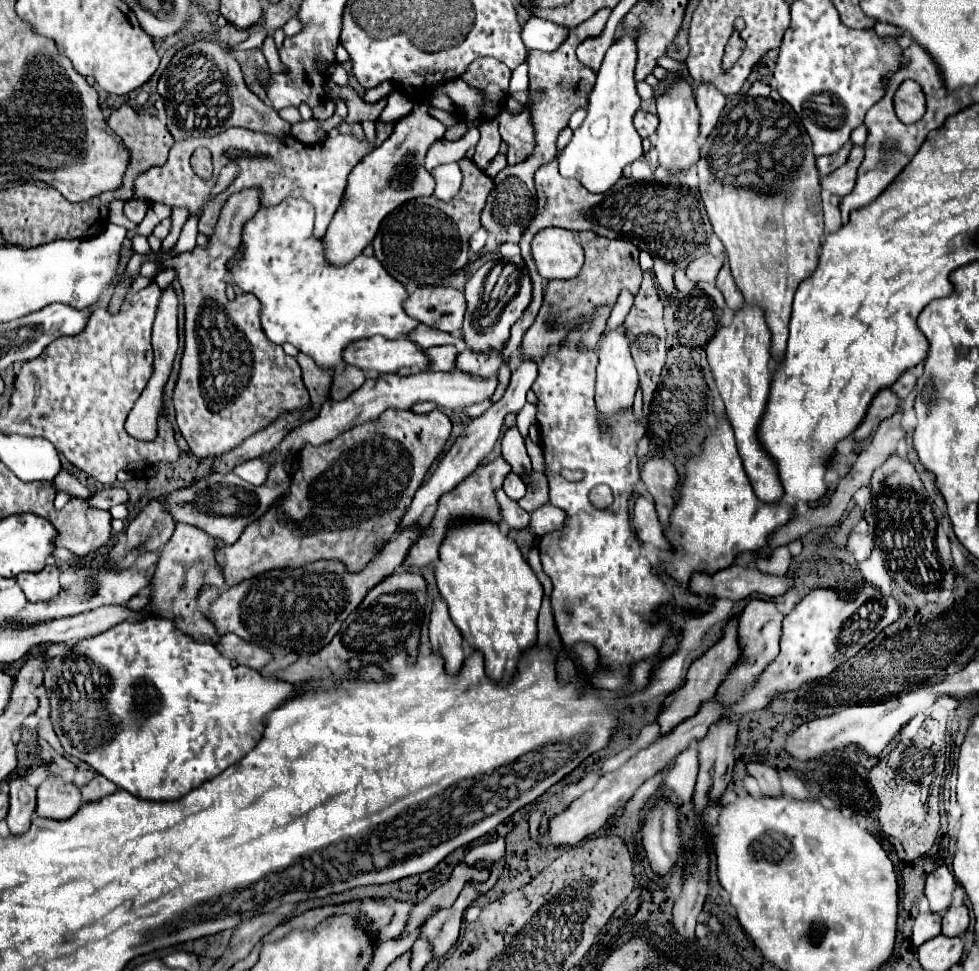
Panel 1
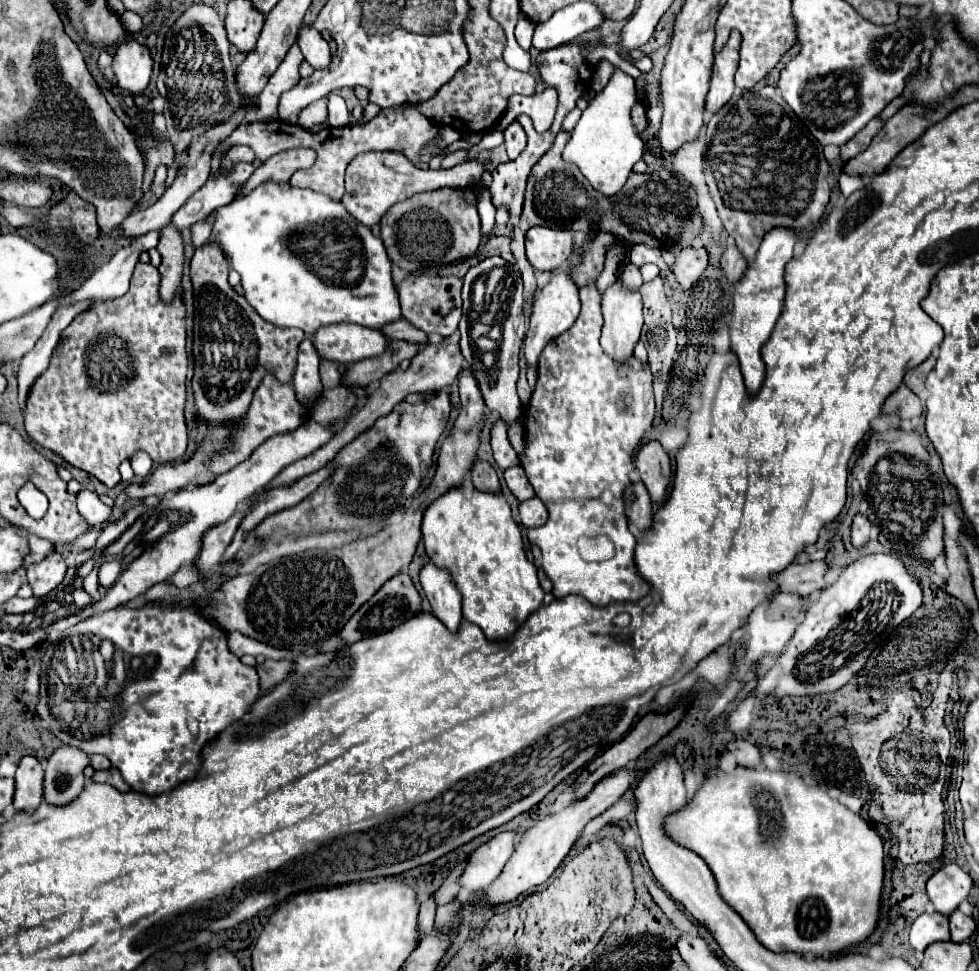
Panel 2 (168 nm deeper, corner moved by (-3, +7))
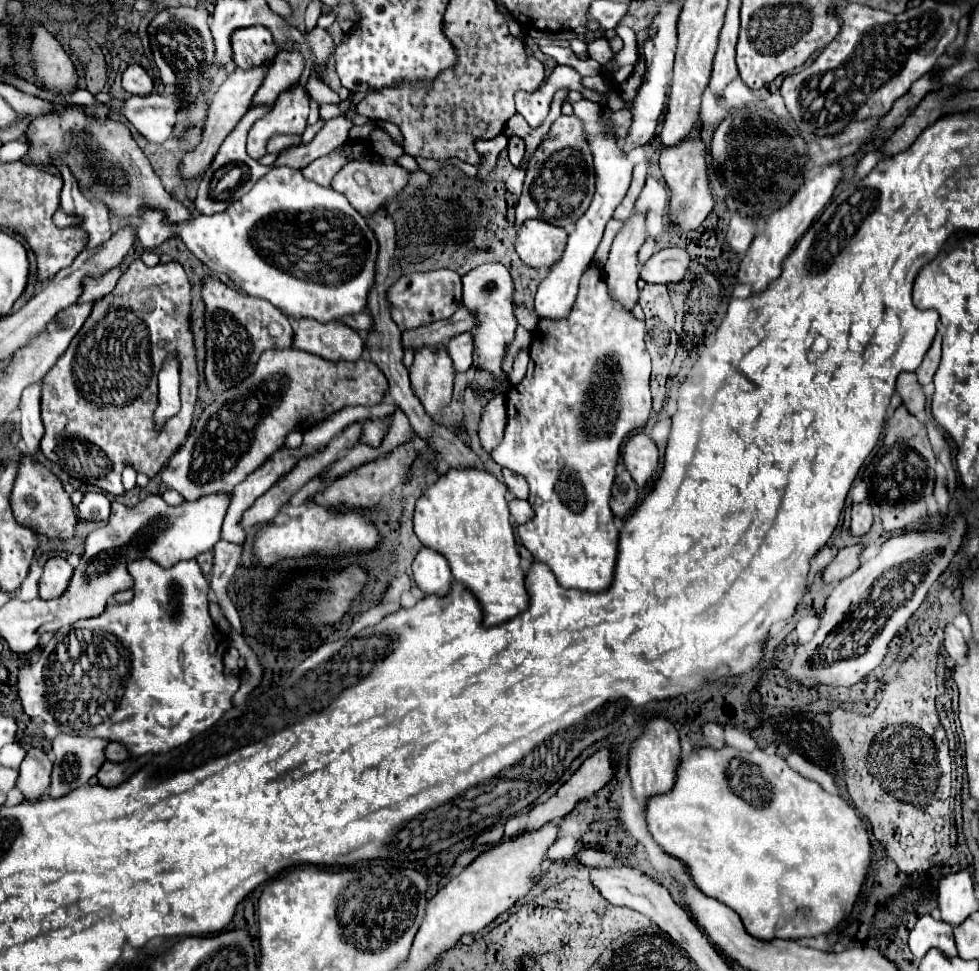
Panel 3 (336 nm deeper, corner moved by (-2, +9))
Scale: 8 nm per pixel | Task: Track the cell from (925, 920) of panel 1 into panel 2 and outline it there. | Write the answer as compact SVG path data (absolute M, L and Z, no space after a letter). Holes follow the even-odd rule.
M923 913L911 925L909 941L917 951L925 951L931 943L947 941L947 939L951 939L949 923L947 917L941 913Z

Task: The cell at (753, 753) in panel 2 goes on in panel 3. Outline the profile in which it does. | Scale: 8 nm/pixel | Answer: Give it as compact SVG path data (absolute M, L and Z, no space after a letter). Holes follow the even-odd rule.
M708 723L701 729L702 738L706 740L708 746L718 749L722 745L726 745L724 741L724 727L716 725L716 723Z

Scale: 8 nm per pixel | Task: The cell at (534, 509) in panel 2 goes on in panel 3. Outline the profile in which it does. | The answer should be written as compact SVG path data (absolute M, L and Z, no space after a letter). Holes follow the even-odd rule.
M514 499L510 503L510 515L512 515L516 525L522 525L522 523L528 523L534 517L534 509L532 509L532 505L528 501Z

